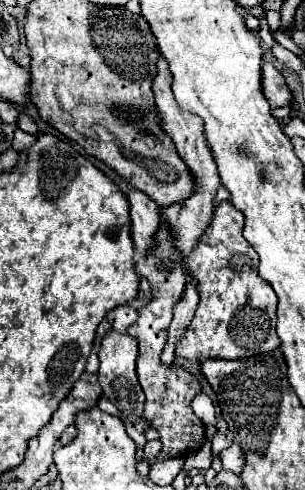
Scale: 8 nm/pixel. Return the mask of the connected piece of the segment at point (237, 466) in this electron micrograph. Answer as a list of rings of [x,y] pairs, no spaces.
[[[232,444],[230,448],[222,450],[220,452],[220,460],[222,460],[222,466],[234,474],[242,474],[244,466],[246,466],[246,460],[244,460],[244,452],[238,444]]]

